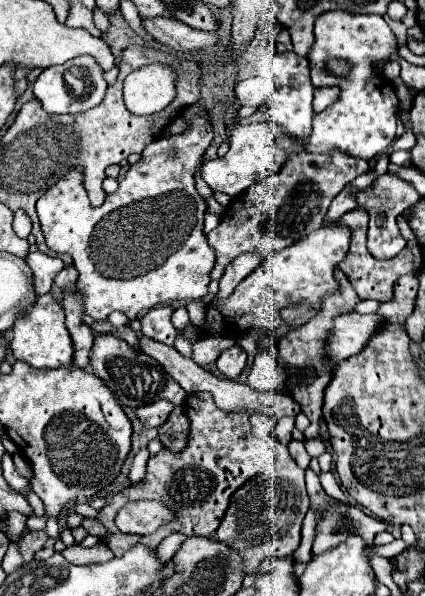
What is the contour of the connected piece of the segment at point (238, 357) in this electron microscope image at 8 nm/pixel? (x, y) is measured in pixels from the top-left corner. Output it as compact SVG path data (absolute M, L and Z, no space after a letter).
M231 346L227 350L223 350L217 358L217 370L225 376L225 378L237 378L245 366L245 360L247 360L247 354L245 350L241 350L241 346Z

